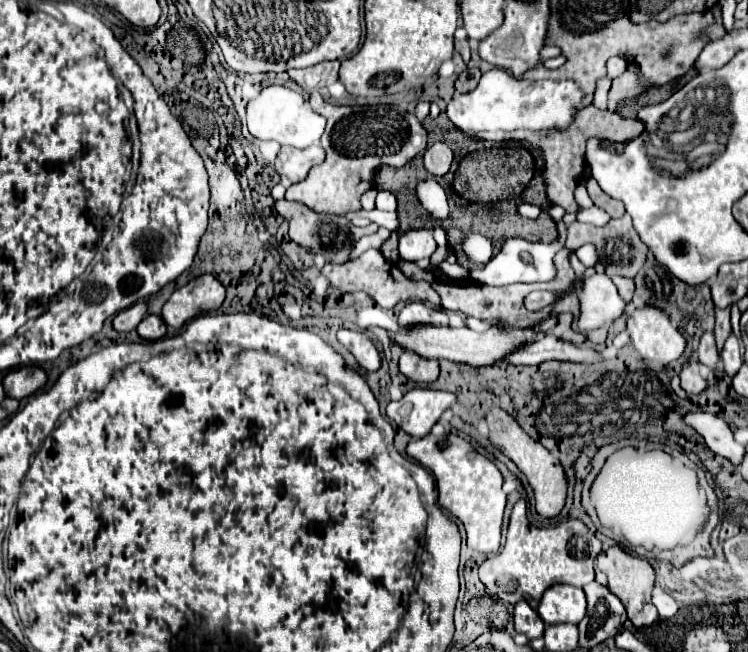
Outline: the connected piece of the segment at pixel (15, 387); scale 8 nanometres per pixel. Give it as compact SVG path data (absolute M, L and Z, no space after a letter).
M22 366L2 378L4 392L10 398L22 400L46 384L46 372L40 366Z

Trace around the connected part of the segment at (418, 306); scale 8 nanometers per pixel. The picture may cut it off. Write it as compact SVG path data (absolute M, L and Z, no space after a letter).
M406 302L400 312L400 326L408 326L408 322L440 322L448 324L448 316L444 310L430 308L424 302Z

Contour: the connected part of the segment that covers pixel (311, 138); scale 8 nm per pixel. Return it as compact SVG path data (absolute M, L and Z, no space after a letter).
M270 86L248 104L248 130L258 140L276 140L280 144L290 144L296 148L321 146L325 126L326 119L308 106L302 94L284 86Z

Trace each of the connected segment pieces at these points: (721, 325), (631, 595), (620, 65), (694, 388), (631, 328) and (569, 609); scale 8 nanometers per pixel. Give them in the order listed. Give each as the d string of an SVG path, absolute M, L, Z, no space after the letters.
M716 308L716 326L714 326L714 334L716 334L716 342L718 342L718 352L722 352L722 346L724 346L726 338L732 334L732 326L730 326L730 308L728 308L728 310L718 310L718 308Z
M610 546L602 550L594 560L596 582L608 586L626 606L628 616L634 620L634 626L650 626L658 618L658 610L652 604L652 588L654 588L654 568L648 560L626 554L620 546Z
M610 58L608 60L608 78L616 78L626 70L626 62L622 58Z
M690 360L690 362L682 368L680 378L682 378L682 388L684 388L686 392L700 394L700 392L706 390L706 380L700 376L700 370L698 370L696 360Z
M654 306L636 310L628 320L628 332L636 352L644 360L672 364L686 350L684 336L672 326L668 316Z
M568 584L550 586L542 596L538 614L546 624L578 624L586 614L584 590Z

